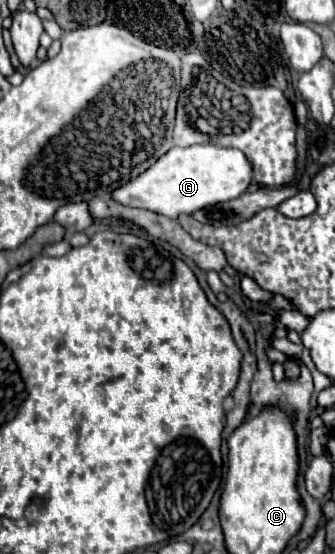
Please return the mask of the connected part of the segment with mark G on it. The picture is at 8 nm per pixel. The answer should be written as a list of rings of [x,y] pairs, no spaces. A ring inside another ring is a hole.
[[[194,144],[194,146],[186,146],[186,148],[174,146],[144,174],[130,180],[126,186],[114,190],[112,198],[124,206],[146,208],[146,210],[152,210],[156,214],[164,214],[164,216],[176,220],[180,212],[192,214],[194,210],[200,210],[204,206],[212,206],[218,202],[228,202],[232,198],[238,198],[240,194],[246,192],[246,188],[252,184],[252,180],[254,180],[254,170],[250,166],[250,160],[238,148],[222,148],[222,146],[214,146],[214,144]]]

